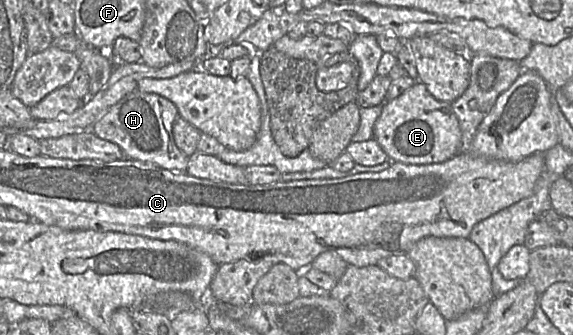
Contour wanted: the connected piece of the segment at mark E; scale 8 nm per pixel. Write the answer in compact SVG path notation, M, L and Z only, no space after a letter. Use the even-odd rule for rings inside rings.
M415 81L401 95L382 104L373 137L388 155L388 160L405 164L441 163L462 149L461 128L451 103L435 99L420 81Z

